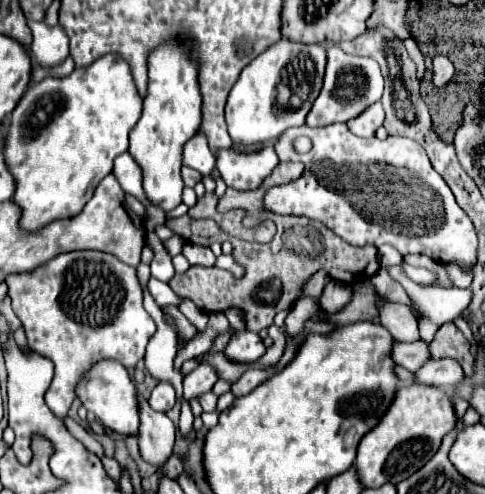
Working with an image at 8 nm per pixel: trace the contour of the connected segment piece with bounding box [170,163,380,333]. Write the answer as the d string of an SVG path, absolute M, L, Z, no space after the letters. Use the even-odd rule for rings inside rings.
M280 163L272 175L262 183L256 191L236 191L226 189L224 197L218 201L218 211L230 211L230 209L250 209L260 211L268 219L272 219L278 227L274 241L262 245L262 243L250 243L238 237L230 237L232 243L232 257L238 265L244 267L244 275L238 279L230 271L216 269L216 267L190 267L182 275L174 275L170 281L172 291L178 297L192 299L204 313L216 313L226 311L228 307L238 307L246 313L246 327L250 331L262 331L264 327L272 325L272 319L276 313L290 309L296 299L302 297L302 287L308 283L308 279L324 269L332 279L342 283L354 283L354 281L366 281L366 277L372 277L378 271L378 251L376 247L352 247L346 241L342 241L338 235L334 235L326 225L320 221L310 221L306 217L286 217L276 215L264 209L260 201L264 201L264 195L276 187L286 185L288 181L298 179L304 173L302 163Z

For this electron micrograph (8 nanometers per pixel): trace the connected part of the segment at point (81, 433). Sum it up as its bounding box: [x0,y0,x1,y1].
[63,416,104,458]

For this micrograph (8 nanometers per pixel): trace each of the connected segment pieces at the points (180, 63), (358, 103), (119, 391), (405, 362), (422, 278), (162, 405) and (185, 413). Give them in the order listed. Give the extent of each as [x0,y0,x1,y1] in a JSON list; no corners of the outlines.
[[128,41,200,211],[306,45,384,127],[78,361,138,435],[390,341,430,371],[402,263,434,283],[148,383,176,411],[180,399,194,433]]

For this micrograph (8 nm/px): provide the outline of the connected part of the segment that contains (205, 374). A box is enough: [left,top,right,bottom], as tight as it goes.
[184,363,218,401]

